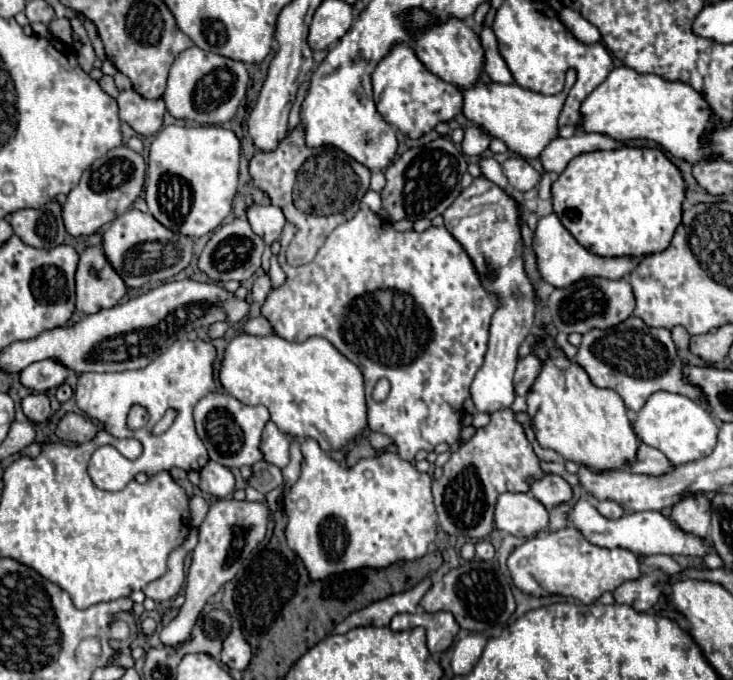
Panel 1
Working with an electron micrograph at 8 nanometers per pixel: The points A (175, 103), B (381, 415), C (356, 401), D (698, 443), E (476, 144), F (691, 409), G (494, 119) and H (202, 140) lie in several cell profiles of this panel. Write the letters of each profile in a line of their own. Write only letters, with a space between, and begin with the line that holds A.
A
B
C
D F
E
G
H

